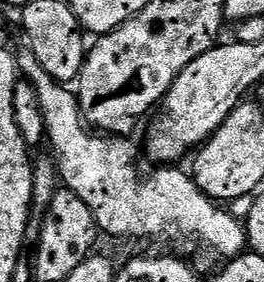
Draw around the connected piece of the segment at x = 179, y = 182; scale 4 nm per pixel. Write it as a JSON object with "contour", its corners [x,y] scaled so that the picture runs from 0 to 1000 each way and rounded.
{"contour":[[[106,174],[61,184],[64,227],[83,270],[121,294],[140,316],[148,387],[163,401],[170,472],[182,518],[201,518],[197,560],[216,582],[216,613],[242,674],[284,684],[345,741],[345,770],[360,770],[371,823],[432,833],[443,848],[610,848],[621,833],[720,833],[750,848],[777,876],[795,876],[822,904],[856,904],[856,922],[879,926],[932,887],[928,794],[909,773],[894,777],[867,748],[848,748],[848,730],[826,727],[792,695],[746,667],[727,617],[701,621],[655,585],[625,585],[583,621],[534,635],[519,610],[519,550],[527,564],[527,521],[489,486],[447,486],[394,472],[345,472],[333,447],[314,443],[307,379],[292,365],[292,340],[242,294],[208,291],[148,230],[133,188]]]}

